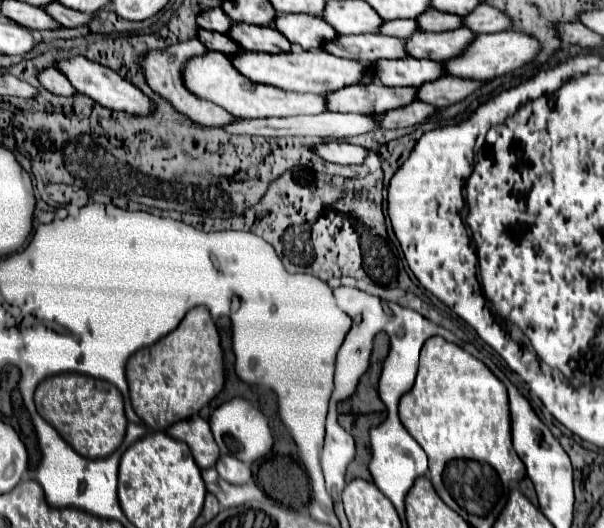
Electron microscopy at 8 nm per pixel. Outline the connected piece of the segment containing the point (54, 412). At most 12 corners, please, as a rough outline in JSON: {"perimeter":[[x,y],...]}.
{"perimeter":[[84,374],[40,382],[36,408],[86,458],[126,434],[116,386]]}

